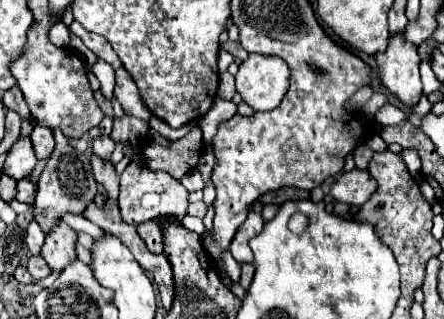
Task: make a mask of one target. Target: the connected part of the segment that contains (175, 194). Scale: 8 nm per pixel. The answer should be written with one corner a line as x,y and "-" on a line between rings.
133,161
121,175
121,191
117,197
117,205
121,211
121,219
129,225
139,225
145,221
151,221
155,217
161,215
177,215
177,217
185,217
187,213
187,189
177,181
171,179
169,173
165,171
151,171
147,167
143,167
141,163

